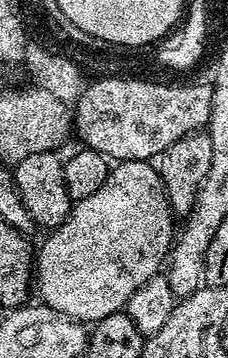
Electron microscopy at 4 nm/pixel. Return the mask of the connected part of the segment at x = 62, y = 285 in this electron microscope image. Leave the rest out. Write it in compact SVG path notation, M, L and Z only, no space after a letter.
M126 159L118 162L116 166L110 170L107 181L103 181L103 185L96 193L91 193L91 197L83 197L76 200L69 208L69 215L57 227L52 228L48 232L49 235L38 246L35 251L35 295L37 295L42 304L50 307L52 311L66 315L68 319L74 319L76 323L84 323L92 325L98 323L103 317L107 317L111 313L125 309L129 303L132 294L135 293L151 277L155 277L162 270L163 264L166 262L167 256L170 254L173 240L175 238L175 216L173 210L169 207L169 198L165 196L165 189L161 185L161 172L152 162L143 159Z

